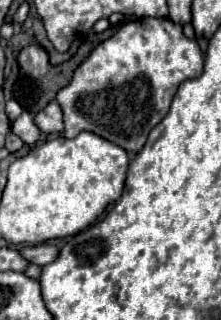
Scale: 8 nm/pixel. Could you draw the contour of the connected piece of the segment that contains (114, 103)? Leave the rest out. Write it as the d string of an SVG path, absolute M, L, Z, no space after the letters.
M168 17L162 19L138 19L124 23L110 39L100 43L74 71L72 81L56 95L64 111L64 137L72 139L80 131L92 131L118 147L122 147L128 155L136 155L144 143L148 133L166 117L170 103L178 85L186 79L200 77L204 69L204 59L200 47L194 39L184 37L182 27L172 23Z

